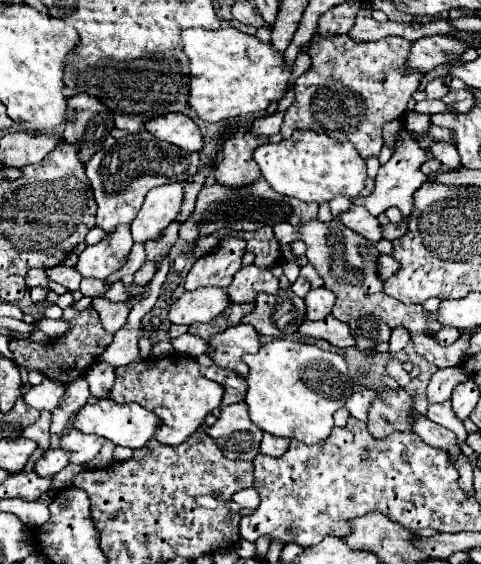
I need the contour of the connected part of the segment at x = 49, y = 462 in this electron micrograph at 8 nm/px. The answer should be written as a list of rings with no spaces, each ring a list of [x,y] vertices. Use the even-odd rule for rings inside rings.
[[[54,449],[54,451],[46,451],[46,455],[36,463],[34,471],[40,477],[52,477],[52,475],[60,473],[66,465],[68,465],[68,451]]]

